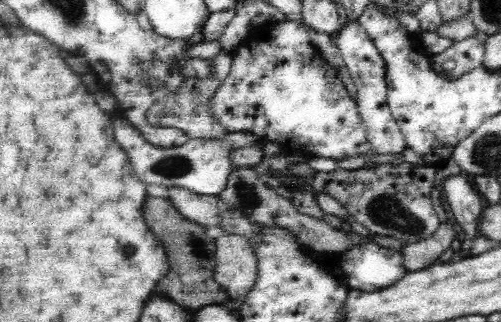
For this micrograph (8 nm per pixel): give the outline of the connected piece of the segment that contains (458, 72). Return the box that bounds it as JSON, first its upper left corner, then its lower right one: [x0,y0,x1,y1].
[432,36,484,79]

